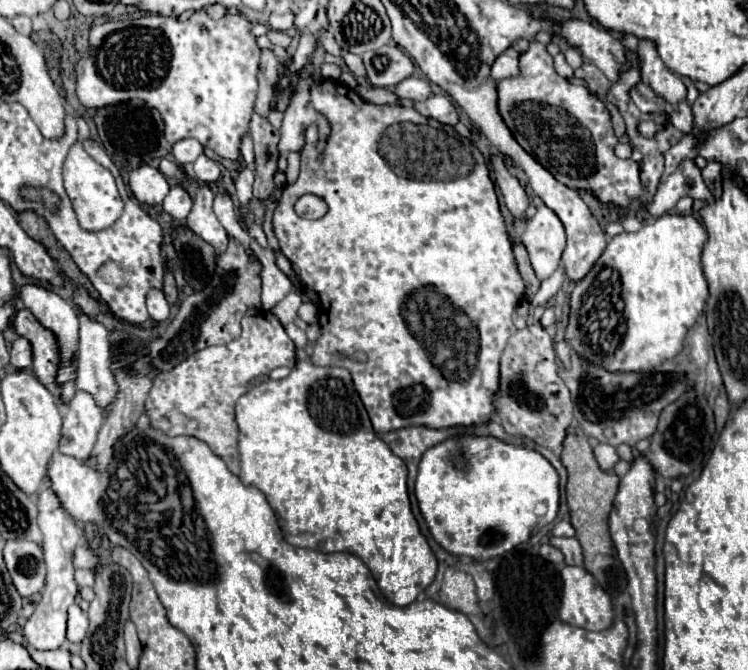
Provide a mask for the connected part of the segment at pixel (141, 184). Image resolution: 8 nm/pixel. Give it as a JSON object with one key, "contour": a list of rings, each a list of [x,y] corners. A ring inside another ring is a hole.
{"contour":[[[140,166],[130,172],[130,188],[134,196],[144,204],[162,204],[164,196],[170,190],[164,174],[152,166]]]}

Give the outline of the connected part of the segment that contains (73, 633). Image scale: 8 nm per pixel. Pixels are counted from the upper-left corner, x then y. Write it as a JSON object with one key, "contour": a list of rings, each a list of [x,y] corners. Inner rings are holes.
{"contour":[[[72,604],[68,608],[68,640],[76,644],[82,642],[82,638],[86,636],[86,630],[88,630],[86,612],[78,604]]]}

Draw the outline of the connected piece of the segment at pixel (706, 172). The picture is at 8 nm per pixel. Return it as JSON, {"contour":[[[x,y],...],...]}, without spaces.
{"contour":[[[708,162],[706,168],[702,168],[702,178],[706,182],[706,186],[712,190],[712,196],[718,200],[720,194],[722,194],[722,188],[720,188],[720,180],[722,180],[722,166],[718,162]]]}

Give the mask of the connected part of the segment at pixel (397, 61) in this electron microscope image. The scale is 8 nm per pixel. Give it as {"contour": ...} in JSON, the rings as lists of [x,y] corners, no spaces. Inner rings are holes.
{"contour":[[[382,46],[362,54],[366,78],[372,86],[394,88],[398,82],[414,72],[412,60],[398,46]]]}

